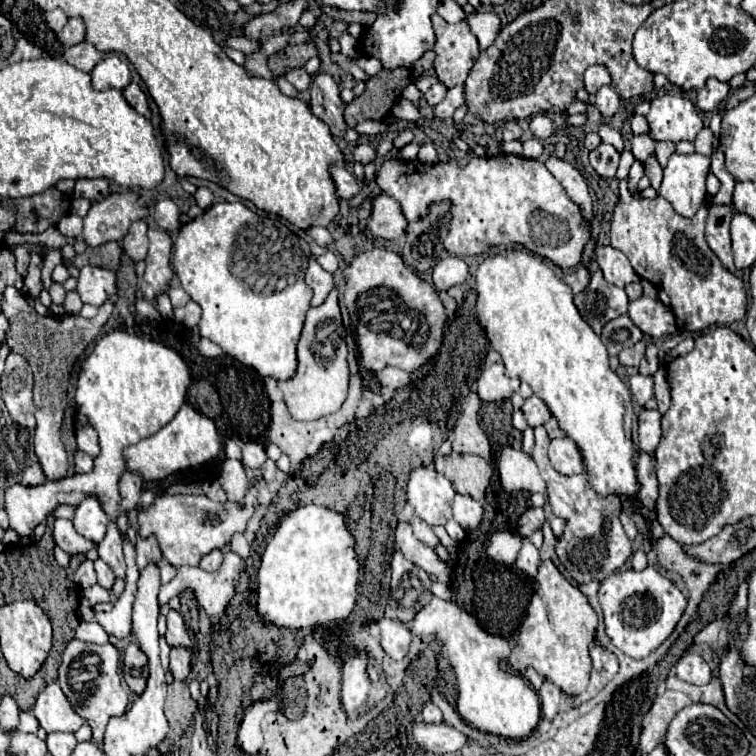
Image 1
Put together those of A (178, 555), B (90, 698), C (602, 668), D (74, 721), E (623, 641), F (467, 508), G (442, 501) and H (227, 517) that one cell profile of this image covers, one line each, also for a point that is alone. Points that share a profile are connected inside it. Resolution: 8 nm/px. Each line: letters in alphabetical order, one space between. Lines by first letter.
A H
B
C
D
E
F
G

